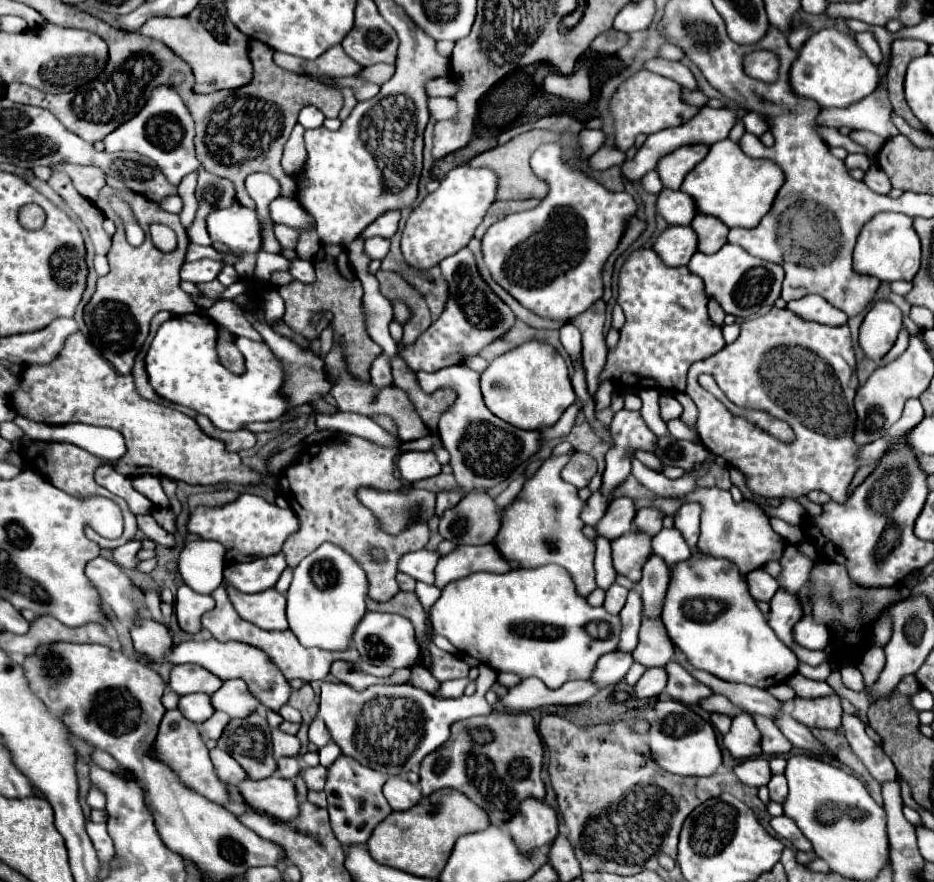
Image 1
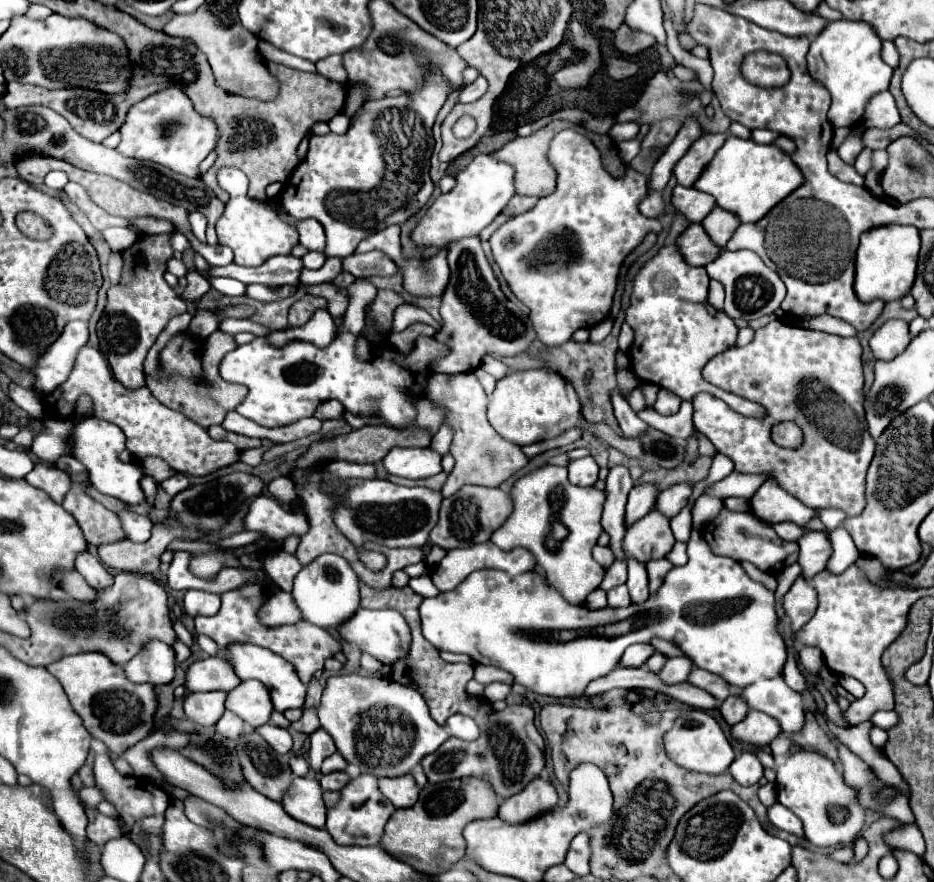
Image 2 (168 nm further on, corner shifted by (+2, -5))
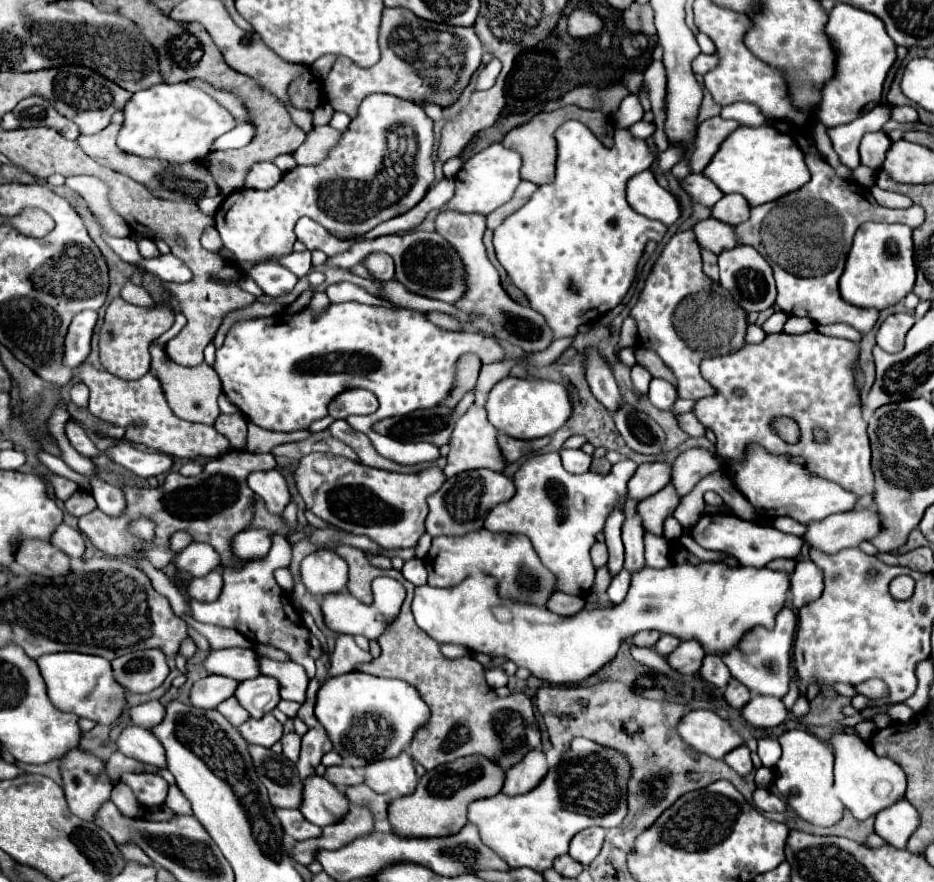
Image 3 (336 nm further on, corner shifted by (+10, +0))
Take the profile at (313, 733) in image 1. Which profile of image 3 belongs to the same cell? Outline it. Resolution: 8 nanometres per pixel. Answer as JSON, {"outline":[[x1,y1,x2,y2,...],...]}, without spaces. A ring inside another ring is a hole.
{"outline":[[322,727,310,729,304,737,302,737,302,751,300,751,300,759,298,759,298,771,300,777,306,779,308,775,314,775,316,767,320,765,320,759,324,753,328,753,332,749,332,741,328,739,326,731]]}

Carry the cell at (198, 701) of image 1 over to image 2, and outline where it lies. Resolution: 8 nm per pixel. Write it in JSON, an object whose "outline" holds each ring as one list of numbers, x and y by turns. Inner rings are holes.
{"outline":[[196,692,184,700,184,712,190,722,200,726,214,726,224,714,226,692]]}

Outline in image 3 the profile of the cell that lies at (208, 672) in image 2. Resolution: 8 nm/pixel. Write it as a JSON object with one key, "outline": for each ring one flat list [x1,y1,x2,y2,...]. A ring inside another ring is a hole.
{"outline":[[232,647,232,649,212,651,212,653,208,653,204,667,208,673,226,675,226,677,240,679,240,681,254,679,260,675,260,667,258,667,254,649]]}

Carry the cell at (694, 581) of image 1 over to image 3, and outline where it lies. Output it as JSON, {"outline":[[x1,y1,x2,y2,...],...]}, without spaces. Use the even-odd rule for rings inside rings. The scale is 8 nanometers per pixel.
{"outline":[[700,563,700,565,670,565,664,569,636,571,626,599,612,609,578,611,572,617,560,617,550,613,546,607,532,607,502,599,496,589,496,581,488,575,474,573,460,585,450,589,434,589,430,585,416,587,412,613,422,631,426,631,438,643,462,643,476,653,494,657,508,657,518,667,530,669,536,677,554,685,574,685,596,673,616,655,622,639,636,635,638,631,658,629,660,633,672,633,682,641,698,639,706,653,718,653,732,649,740,637,756,627,772,627,776,613,784,607,790,589,790,575,784,571,770,571,768,567,726,567,724,563]]}

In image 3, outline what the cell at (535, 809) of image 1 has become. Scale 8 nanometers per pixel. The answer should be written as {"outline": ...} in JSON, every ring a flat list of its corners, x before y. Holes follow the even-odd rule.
{"outline":[[540,749,530,751,528,755,524,755,520,763,516,763,516,767,510,767,506,771,506,781,502,791,506,795,520,795,532,791,544,779,546,773,548,773,546,755]]}

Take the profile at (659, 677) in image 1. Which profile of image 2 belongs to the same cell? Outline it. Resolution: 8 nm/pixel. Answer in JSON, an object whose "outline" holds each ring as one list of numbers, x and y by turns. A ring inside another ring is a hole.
{"outline":[[682,656,682,658,668,658,664,668,658,672,660,680,664,680,664,684,680,684,686,680,688,672,692,670,692,660]]}

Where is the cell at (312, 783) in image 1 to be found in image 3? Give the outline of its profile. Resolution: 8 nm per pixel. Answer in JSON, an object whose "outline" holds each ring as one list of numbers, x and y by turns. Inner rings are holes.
{"outline":[[348,765,328,767,324,777,330,779,338,787,348,787,348,785,360,785,360,783,364,783,364,777,360,775,360,771,354,769,354,767,348,767]]}

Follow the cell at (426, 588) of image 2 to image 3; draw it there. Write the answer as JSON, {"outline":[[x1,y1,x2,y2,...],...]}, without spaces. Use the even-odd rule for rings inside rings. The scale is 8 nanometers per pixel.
{"outline":[[410,559,402,567,402,575,412,581,414,585,424,585,426,583,426,567,420,559]]}

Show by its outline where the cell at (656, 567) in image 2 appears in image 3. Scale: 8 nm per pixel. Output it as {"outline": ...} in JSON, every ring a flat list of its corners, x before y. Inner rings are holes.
{"outline":[[646,533,644,535,644,545,646,545,644,557,646,557,646,565,648,567,662,569,662,567,672,565,672,561,670,561,670,547,668,547,668,541,664,537]]}

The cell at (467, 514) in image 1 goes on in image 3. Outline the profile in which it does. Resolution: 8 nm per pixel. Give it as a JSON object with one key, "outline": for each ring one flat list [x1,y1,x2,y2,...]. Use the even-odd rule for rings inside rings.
{"outline":[[476,469,476,471,464,471,460,475,454,475,452,479,446,479,444,485,428,499,430,513,426,517,426,533,432,537,438,535,466,535,470,531,482,529,486,513,508,499,512,499,516,487,510,477,504,473,488,471,488,469]]}

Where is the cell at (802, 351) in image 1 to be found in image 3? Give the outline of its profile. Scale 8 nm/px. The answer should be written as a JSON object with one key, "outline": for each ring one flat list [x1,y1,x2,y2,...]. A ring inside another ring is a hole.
{"outline":[[810,331,804,335,788,335,774,333,766,335,766,339,758,345,744,345,740,351,712,357,702,361,704,379,716,389,716,393,699,399,693,409,698,420,713,431,716,436,716,451,724,459,740,459,744,455,744,447,750,441,758,441,770,453,788,453,794,457,804,457,806,467,840,487,856,493,858,497,874,491,874,475,870,467,870,441,866,435,866,421,862,419,862,403,854,385,852,363,858,359,858,345,848,339,836,339,820,335,818,331],[734,389,744,389,744,397,736,397],[778,417,790,417,798,423,804,435,804,445,786,445,782,437,772,429,772,421],[824,427,828,433,826,443,812,441,812,429]]}

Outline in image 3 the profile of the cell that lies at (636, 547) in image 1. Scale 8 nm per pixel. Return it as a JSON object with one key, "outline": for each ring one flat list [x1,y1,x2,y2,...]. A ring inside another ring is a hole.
{"outline":[[666,485,658,493,640,501,638,513,644,521,644,529,652,531,654,535,662,535,662,521,674,513,678,503,680,495,676,495,676,489,672,485]]}

